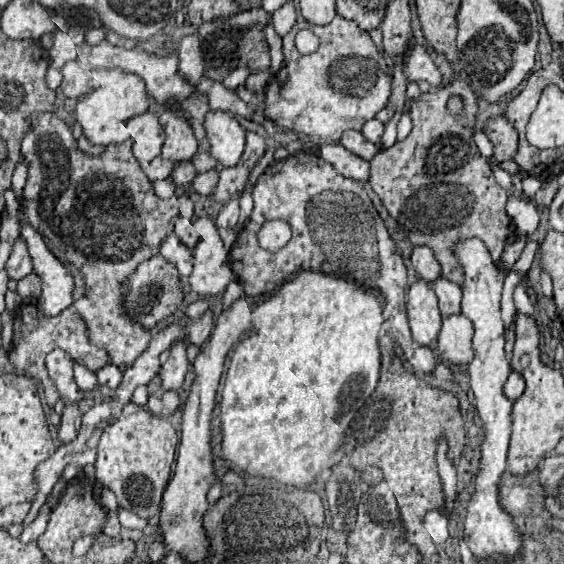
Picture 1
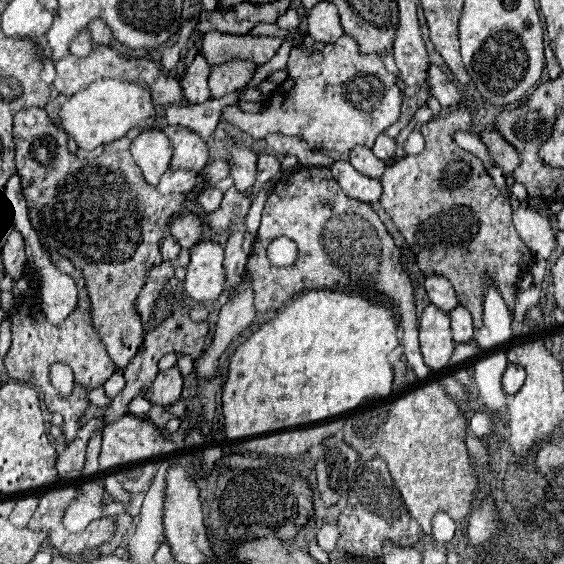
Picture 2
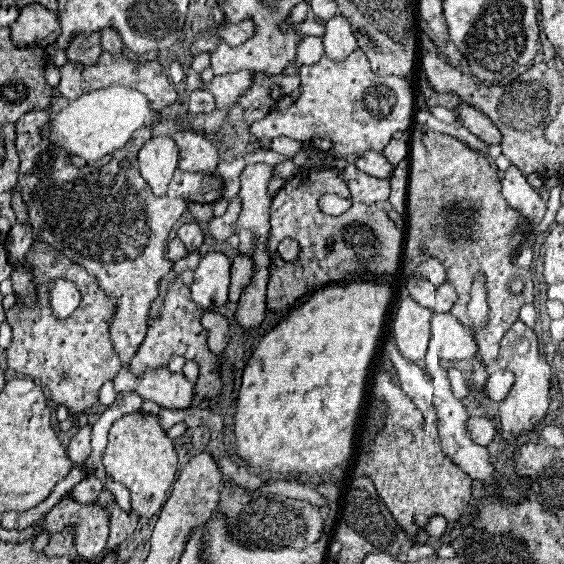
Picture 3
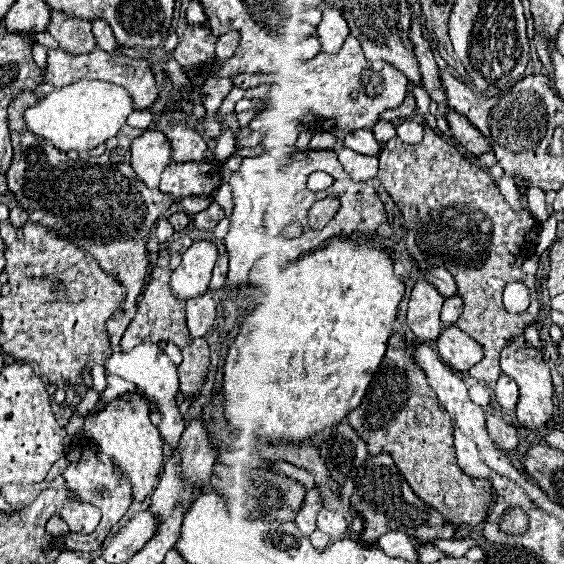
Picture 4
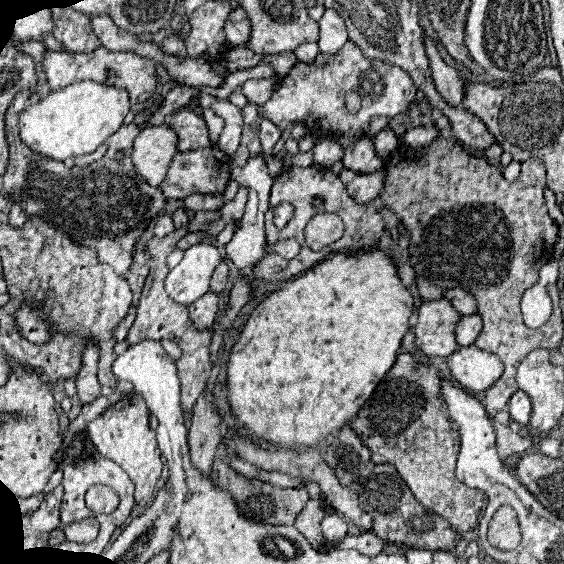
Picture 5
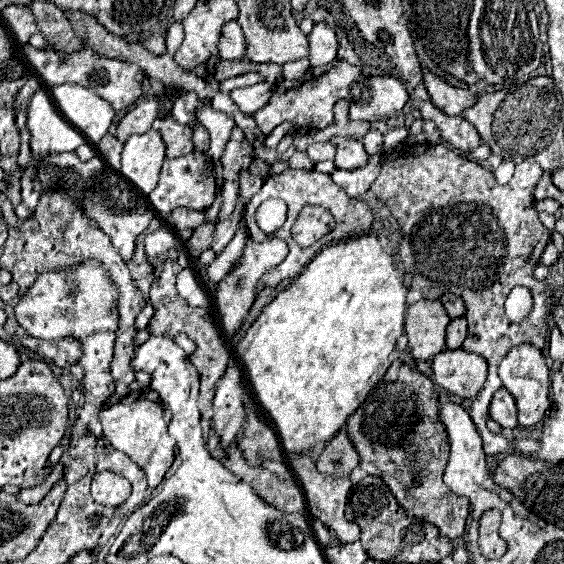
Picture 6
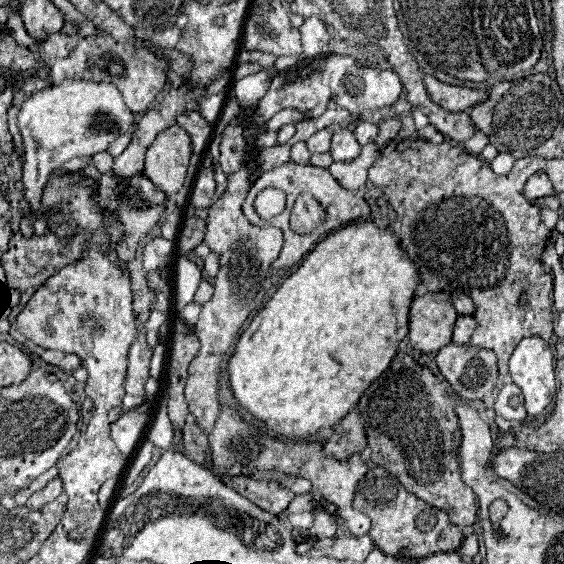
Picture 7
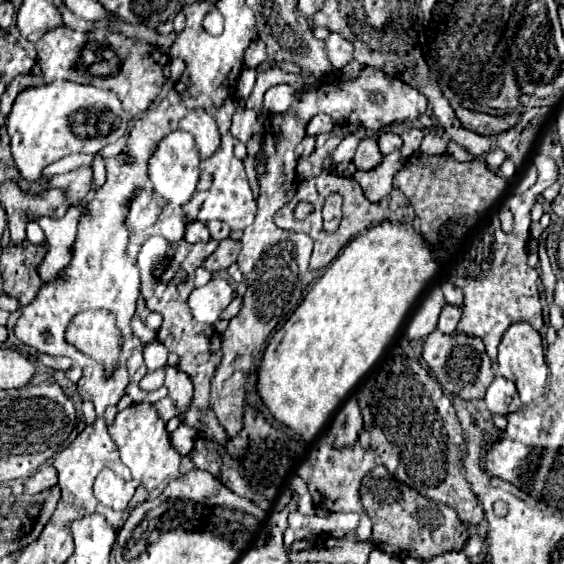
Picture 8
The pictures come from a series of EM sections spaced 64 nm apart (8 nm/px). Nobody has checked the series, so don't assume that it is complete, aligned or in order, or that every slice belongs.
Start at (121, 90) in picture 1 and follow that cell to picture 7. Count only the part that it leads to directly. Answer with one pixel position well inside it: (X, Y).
(74, 119)

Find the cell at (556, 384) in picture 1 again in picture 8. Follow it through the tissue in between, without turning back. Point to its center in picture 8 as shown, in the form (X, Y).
(522, 358)

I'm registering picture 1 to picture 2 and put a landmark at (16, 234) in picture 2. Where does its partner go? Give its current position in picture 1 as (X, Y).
(20, 235)

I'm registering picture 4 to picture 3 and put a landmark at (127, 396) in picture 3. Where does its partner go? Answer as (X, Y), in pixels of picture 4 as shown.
(116, 379)

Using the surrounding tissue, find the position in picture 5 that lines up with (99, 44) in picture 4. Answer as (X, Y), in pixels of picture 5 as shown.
(103, 43)

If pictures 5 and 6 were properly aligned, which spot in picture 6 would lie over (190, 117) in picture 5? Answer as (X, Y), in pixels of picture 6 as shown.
(176, 125)

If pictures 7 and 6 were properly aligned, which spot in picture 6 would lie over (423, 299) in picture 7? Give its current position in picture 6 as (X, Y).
(420, 307)

